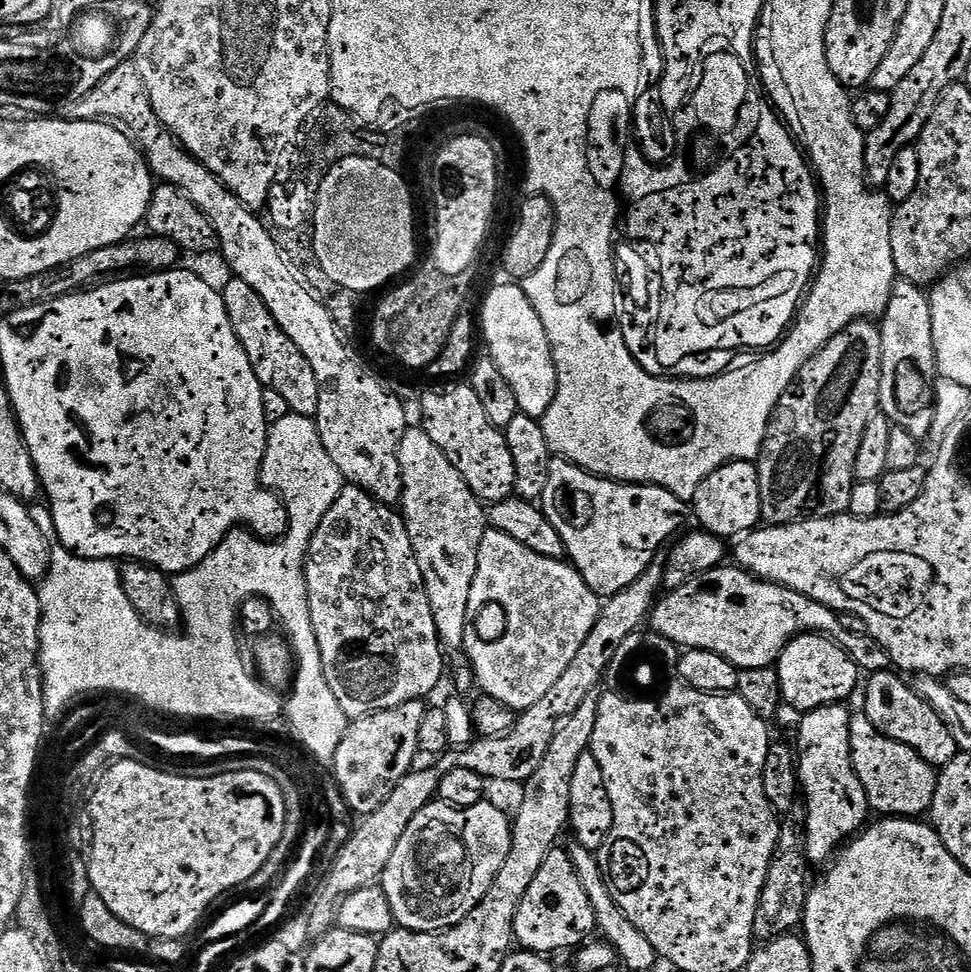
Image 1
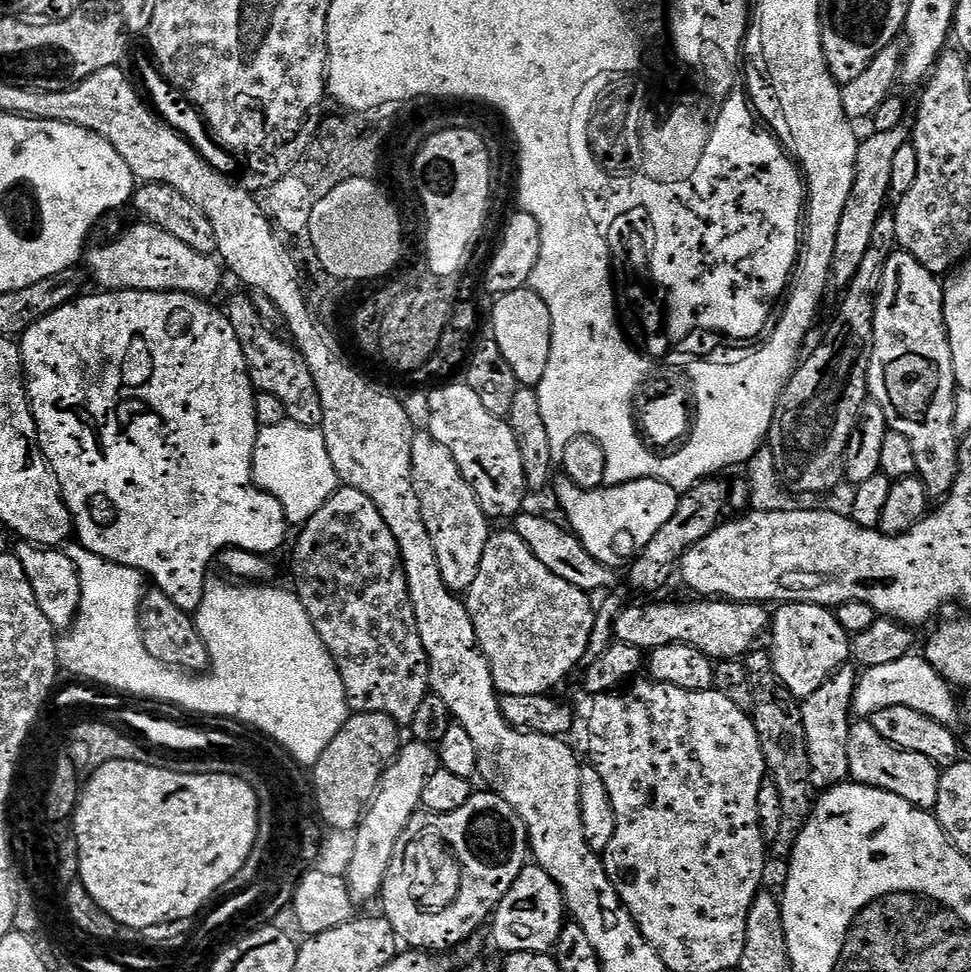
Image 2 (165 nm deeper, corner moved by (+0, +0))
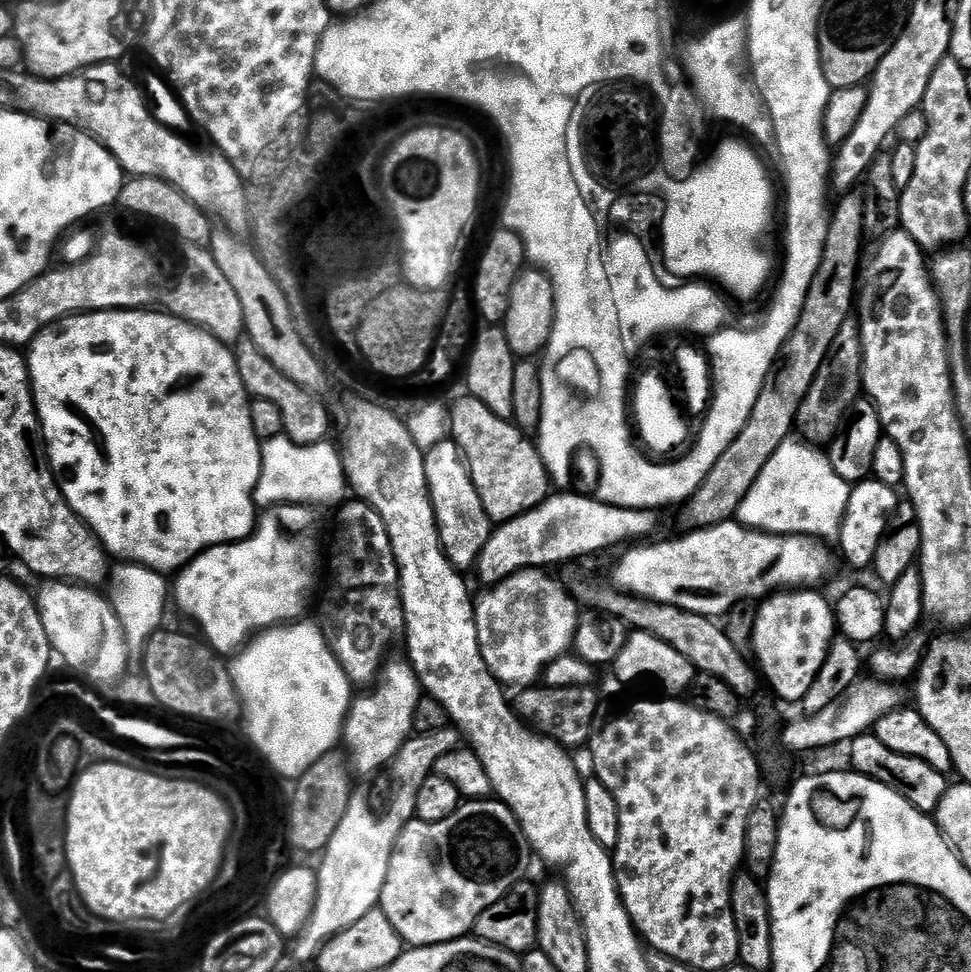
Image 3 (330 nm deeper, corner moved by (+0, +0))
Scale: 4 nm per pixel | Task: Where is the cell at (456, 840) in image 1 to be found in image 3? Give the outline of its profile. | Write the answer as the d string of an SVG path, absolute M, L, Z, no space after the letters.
M496 798L468 800L442 822L422 822L413 818L402 830L392 851L386 882L378 907L390 918L401 939L411 947L425 948L463 940L475 929L482 910L494 906L510 889L525 879L528 863L534 860L532 845L518 818Z

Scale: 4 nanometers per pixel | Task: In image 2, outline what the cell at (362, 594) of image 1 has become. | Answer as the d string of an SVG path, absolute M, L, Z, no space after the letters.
M347 486L337 487L336 493L313 514L307 524L299 529L300 537L296 540L296 549L292 552L292 580L296 597L306 606L306 614L310 614L310 622L314 622L314 630L318 630L318 638L326 646L332 660L336 663L338 674L344 683L344 689L348 695L348 706L353 713L377 712L394 718L401 726L411 725L415 712L422 702L430 694L430 681L428 679L428 659L426 650L422 646L422 638L418 634L418 622L414 614L414 606L408 589L406 570L402 562L402 554L398 550L398 542L394 542L394 534L390 534L390 526L382 518L378 506L362 490Z

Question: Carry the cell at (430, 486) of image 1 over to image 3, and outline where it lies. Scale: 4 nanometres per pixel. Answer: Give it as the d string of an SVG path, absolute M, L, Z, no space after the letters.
M451 438L441 441L426 452L424 465L444 553L448 555L454 567L461 570L471 569L492 536L494 522L486 514L482 498L472 481L472 474L468 471L464 454L460 451L460 445Z

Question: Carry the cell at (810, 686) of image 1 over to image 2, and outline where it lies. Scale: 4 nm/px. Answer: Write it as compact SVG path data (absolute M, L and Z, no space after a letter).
M784 602L779 605L780 608L770 620L770 637L772 636L772 661L774 670L778 678L790 690L790 694L796 697L797 701L802 702L818 686L825 684L839 668L845 667L849 663L852 655L852 646L850 643L850 633L842 630L840 619L836 616L831 607L822 604L797 604L795 602Z

